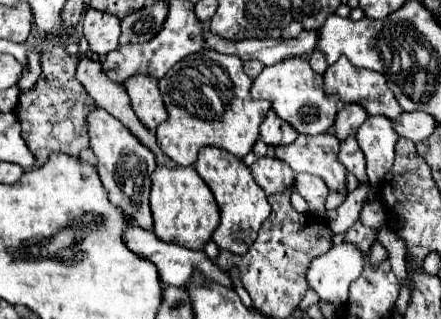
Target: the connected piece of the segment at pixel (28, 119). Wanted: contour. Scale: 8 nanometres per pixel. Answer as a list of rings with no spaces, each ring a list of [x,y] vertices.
[[[54,45],[48,51],[40,53],[42,73],[36,85],[20,95],[16,117],[22,123],[22,139],[26,141],[28,149],[36,157],[36,165],[46,163],[46,157],[52,151],[62,151],[70,155],[78,155],[84,147],[90,145],[88,129],[86,129],[86,113],[94,109],[92,97],[86,93],[82,83],[74,77],[78,57],[68,55],[62,45]]]

